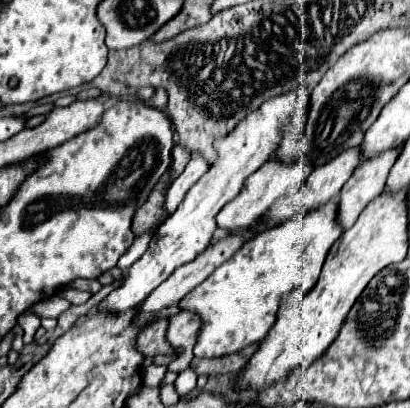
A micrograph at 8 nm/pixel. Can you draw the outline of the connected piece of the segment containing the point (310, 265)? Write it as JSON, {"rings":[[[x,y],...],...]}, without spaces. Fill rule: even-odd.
{"rings":[[[332,201],[324,207],[320,207],[320,211],[312,211],[312,215],[294,215],[280,227],[274,227],[274,229],[268,229],[268,231],[256,235],[254,239],[246,241],[228,261],[224,261],[220,267],[216,267],[216,271],[204,283],[194,287],[180,301],[178,307],[182,311],[196,313],[202,323],[200,333],[196,337],[196,345],[194,345],[196,357],[202,357],[202,359],[224,357],[224,355],[238,353],[248,345],[260,343],[276,319],[276,311],[280,307],[282,295],[290,293],[292,289],[296,289],[300,285],[304,285],[308,289],[312,289],[316,285],[328,249],[342,235],[342,229],[336,223],[336,209],[338,209],[338,205],[336,205],[336,201]]]}

